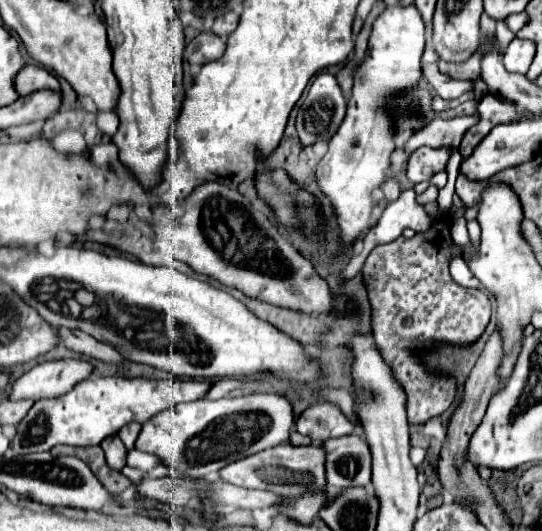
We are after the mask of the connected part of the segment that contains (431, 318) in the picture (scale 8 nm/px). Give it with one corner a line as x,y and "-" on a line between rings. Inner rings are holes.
440,218
428,232
416,234
410,240
400,236
390,244
376,246
362,268
372,304
374,340
380,356
388,362
392,376
406,392
408,422
412,424
424,424
434,416
442,416
456,396
454,378
428,374
414,352
438,340
472,344
480,338
491,317
491,302
484,291
452,282
448,260
456,250
458,248
450,238
450,220

